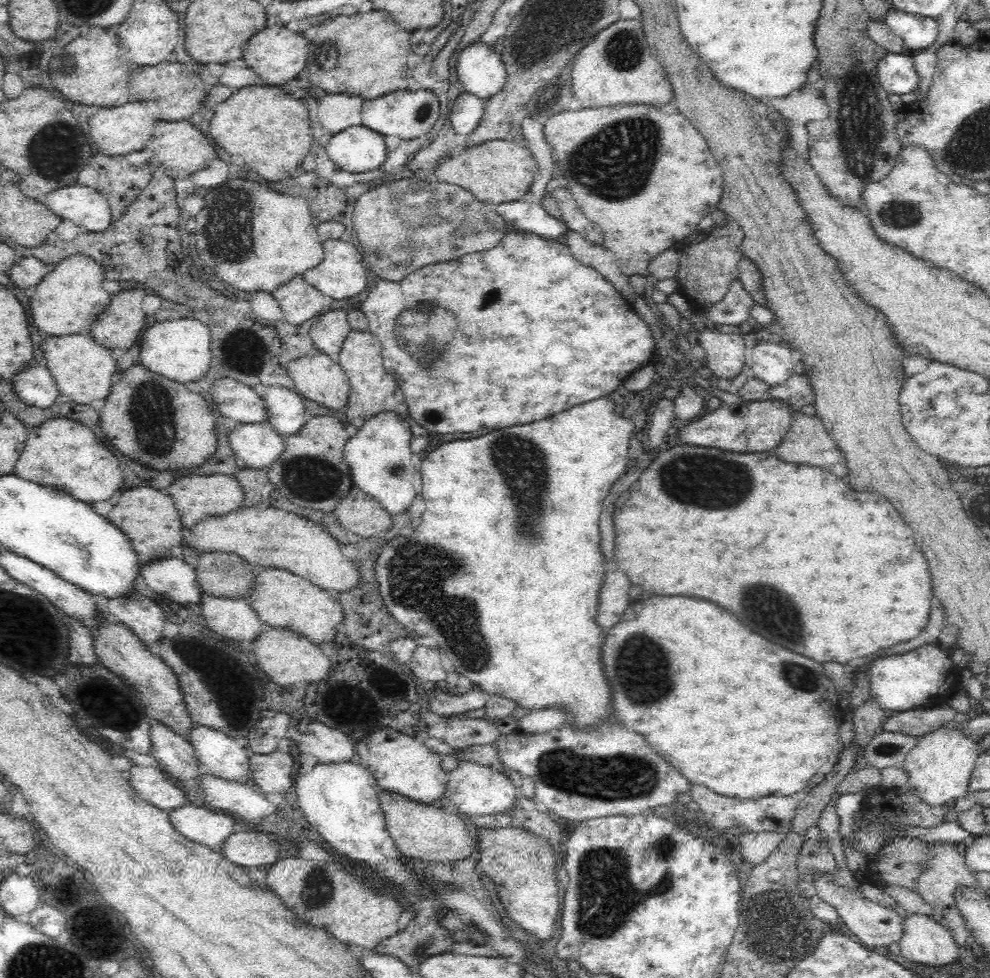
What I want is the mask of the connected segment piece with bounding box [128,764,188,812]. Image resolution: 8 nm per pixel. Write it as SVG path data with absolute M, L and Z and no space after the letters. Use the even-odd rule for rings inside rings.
M135 764L129 772L128 782L135 793L155 807L169 812L188 803L184 792L165 778L163 769Z

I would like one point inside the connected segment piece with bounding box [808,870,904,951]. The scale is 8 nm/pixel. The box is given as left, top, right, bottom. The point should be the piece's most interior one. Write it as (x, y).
(875, 926)

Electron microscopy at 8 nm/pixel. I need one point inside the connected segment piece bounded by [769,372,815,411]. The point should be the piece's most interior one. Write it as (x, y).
(797, 391)

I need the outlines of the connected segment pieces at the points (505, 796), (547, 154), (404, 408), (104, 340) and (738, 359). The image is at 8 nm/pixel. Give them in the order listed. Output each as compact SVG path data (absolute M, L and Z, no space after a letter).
M460 762L458 768L448 774L447 794L457 806L459 816L470 818L500 813L510 813L516 806L519 790L513 782L496 768L484 767L472 762Z
M526 115L521 125L524 133L522 143L529 147L529 151L537 162L537 172L529 191L532 192L532 196L542 199L542 196L546 194L546 184L552 178L555 159L551 155L550 145L546 141L543 125L538 119Z
M369 330L366 332L350 331L343 342L338 363L351 383L349 399L344 410L346 423L353 424L359 429L369 418L381 412L395 412L410 423L412 434L426 432L419 423L414 424L414 419L410 417L408 403L402 389L398 386L397 381L388 375L383 365L381 342Z
M129 289L120 291L113 295L109 307L101 314L100 319L96 319L95 323L91 324L90 335L94 337L104 348L114 350L115 348L122 349L127 352L133 345L138 344L136 341L144 332L146 323L144 320L146 314L142 308L142 301L146 296L146 292L142 290Z
M709 330L699 335L697 342L700 346L704 346L707 351L707 364L705 372L710 373L713 379L725 378L729 381L736 378L742 369L749 363L750 350L744 350L746 344L742 340L742 336L736 333L724 333L716 336Z

